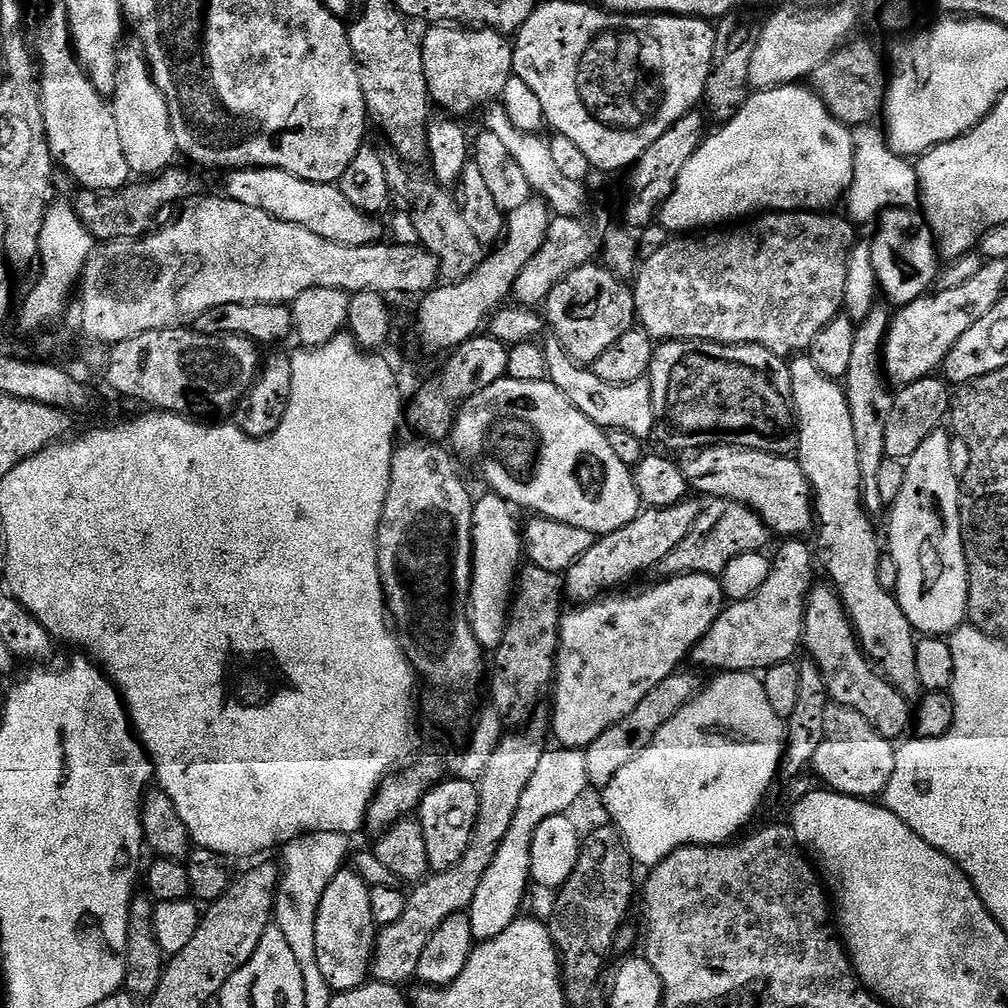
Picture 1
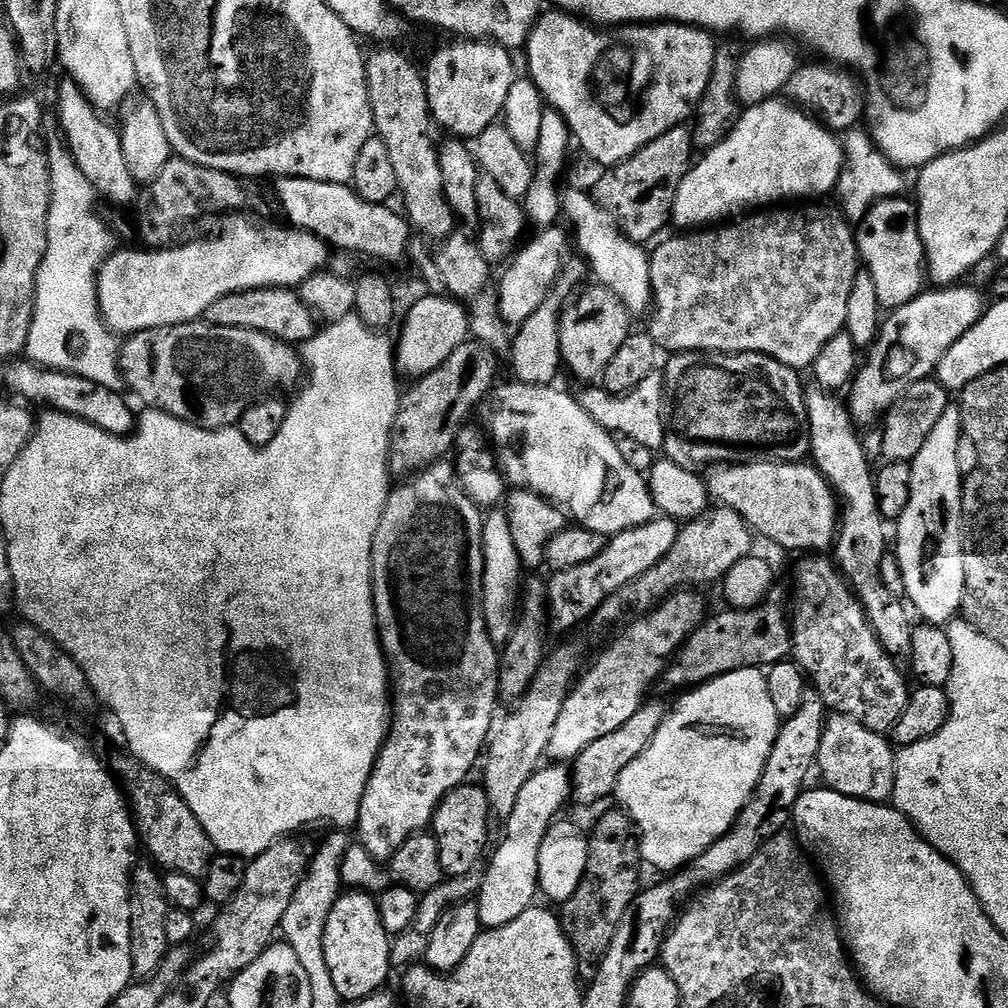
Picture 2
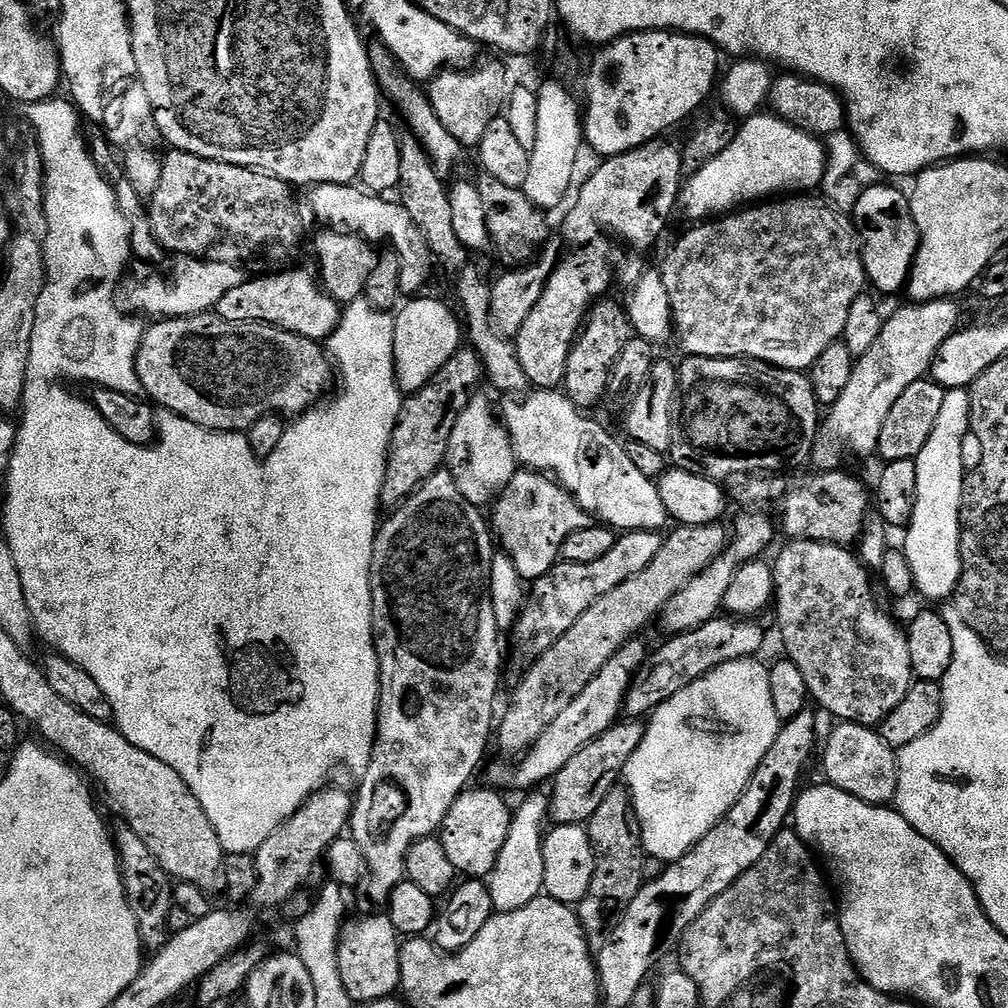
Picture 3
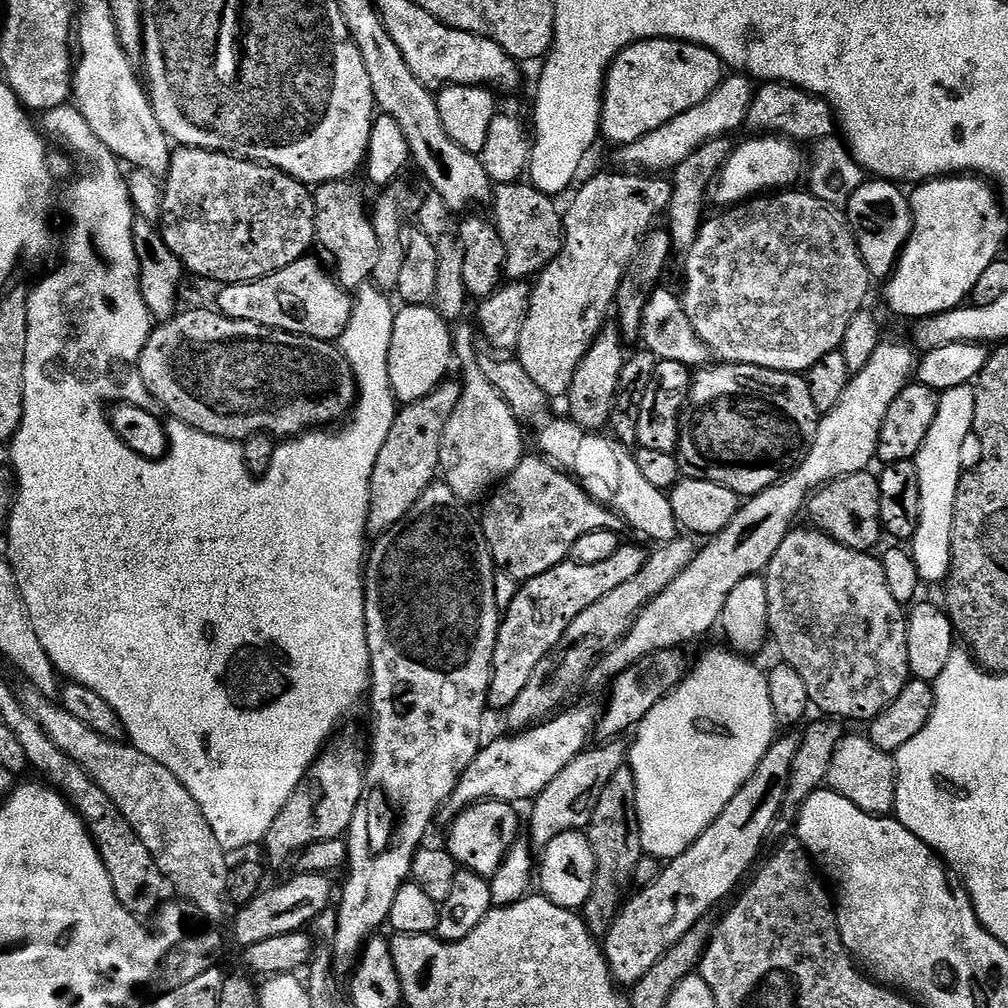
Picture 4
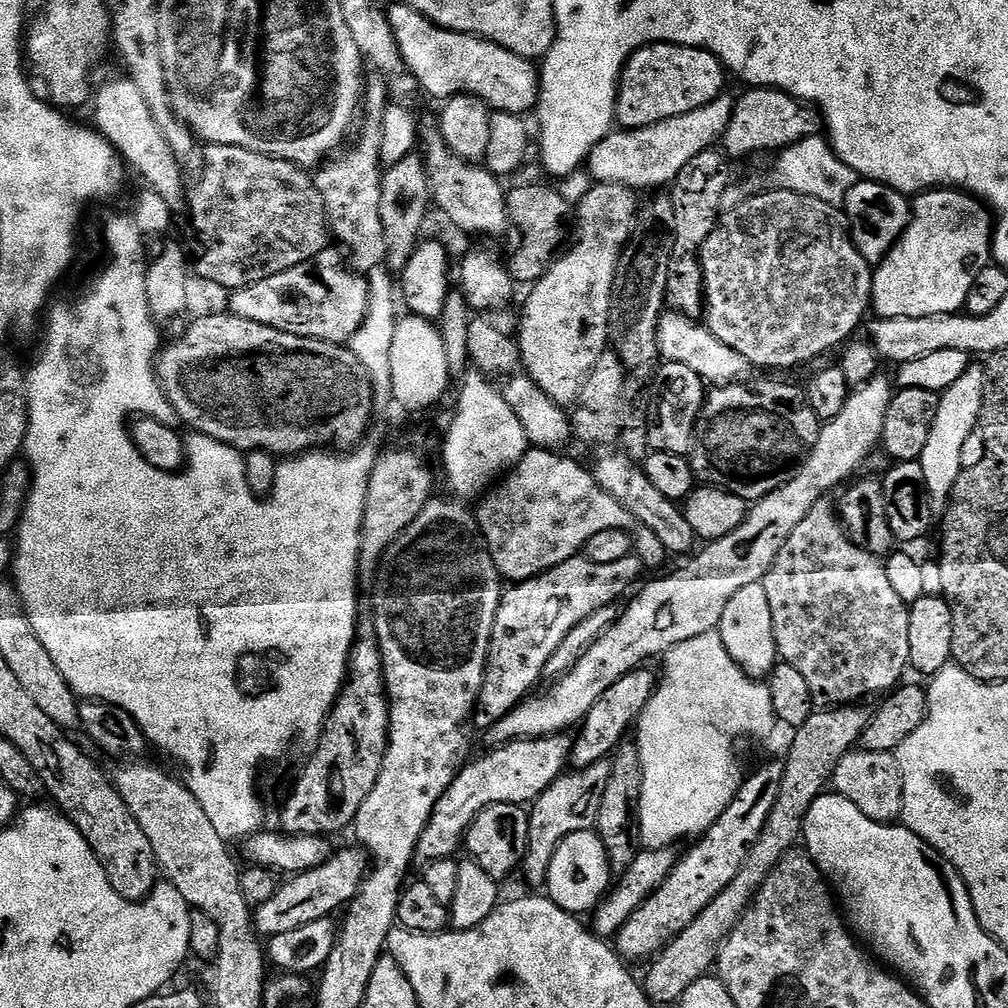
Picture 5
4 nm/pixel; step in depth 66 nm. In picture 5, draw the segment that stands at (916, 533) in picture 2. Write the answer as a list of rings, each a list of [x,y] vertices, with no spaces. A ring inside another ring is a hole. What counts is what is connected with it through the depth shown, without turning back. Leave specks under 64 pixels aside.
[[[969,366],[966,374],[962,374],[962,378],[958,378],[958,382],[954,382],[954,386],[947,388],[940,397],[938,418],[934,418],[926,450],[922,450],[919,458],[933,505],[944,506],[949,503],[952,488],[962,471],[962,445],[966,443],[966,438],[970,438],[970,434],[978,431],[983,401],[984,368],[980,366]]]

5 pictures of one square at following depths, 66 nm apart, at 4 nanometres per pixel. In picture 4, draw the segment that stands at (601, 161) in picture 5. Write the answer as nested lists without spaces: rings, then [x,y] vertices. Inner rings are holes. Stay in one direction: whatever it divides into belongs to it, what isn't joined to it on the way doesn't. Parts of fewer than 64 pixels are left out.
[[[728,74],[721,79],[720,84],[706,98],[706,102],[698,102],[694,110],[686,110],[686,114],[678,114],[666,126],[658,126],[650,134],[638,138],[638,142],[630,142],[619,149],[620,160],[625,169],[639,170],[644,174],[664,174],[669,170],[675,170],[679,164],[686,162],[698,146],[706,142],[716,140],[720,136],[728,136],[741,127],[745,127],[750,110],[750,102],[754,95],[754,84],[747,75]]]

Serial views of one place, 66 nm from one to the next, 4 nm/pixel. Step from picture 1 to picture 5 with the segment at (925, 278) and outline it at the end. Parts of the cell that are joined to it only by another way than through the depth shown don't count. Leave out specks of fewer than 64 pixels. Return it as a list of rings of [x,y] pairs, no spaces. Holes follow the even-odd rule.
[[[861,179],[857,182],[850,194],[846,194],[842,208],[846,213],[848,231],[852,234],[856,249],[860,251],[862,258],[866,258],[866,262],[873,266],[888,257],[890,250],[900,241],[900,236],[908,228],[909,197],[874,180]]]

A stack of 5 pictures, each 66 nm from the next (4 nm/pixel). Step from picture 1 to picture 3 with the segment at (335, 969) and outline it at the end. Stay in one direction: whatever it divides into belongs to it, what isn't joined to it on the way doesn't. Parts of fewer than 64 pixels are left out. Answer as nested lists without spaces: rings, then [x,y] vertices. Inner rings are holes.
[[[386,914],[380,916],[364,916],[361,920],[349,919],[340,929],[340,944],[336,947],[338,970],[342,976],[342,986],[346,986],[346,994],[350,994],[353,1005],[363,1006],[391,997],[400,986],[400,945],[401,937],[397,936],[390,918]]]

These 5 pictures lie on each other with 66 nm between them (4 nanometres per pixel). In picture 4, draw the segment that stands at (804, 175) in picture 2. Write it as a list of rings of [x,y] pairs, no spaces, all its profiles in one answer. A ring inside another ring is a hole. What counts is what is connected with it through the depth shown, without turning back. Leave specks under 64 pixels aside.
[[[760,134],[752,139],[756,140],[748,140],[745,144],[737,143],[720,171],[714,185],[714,200],[724,204],[720,206],[735,206],[761,194],[771,193],[773,190],[784,190],[795,185],[792,183],[799,176],[801,179],[801,149],[793,141],[785,140],[775,134]]]

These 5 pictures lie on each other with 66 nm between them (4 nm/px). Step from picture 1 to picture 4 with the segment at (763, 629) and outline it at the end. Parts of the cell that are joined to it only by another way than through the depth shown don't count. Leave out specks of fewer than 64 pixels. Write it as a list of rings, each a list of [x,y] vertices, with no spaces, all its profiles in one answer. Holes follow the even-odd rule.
[[[679,647],[658,650],[654,654],[646,654],[638,662],[634,662],[622,674],[618,674],[611,681],[612,689],[608,692],[608,705],[603,705],[600,720],[596,724],[595,739],[600,742],[612,742],[623,732],[631,733],[640,725],[642,718],[654,710],[654,706],[664,696],[675,690],[684,680],[690,667],[689,661],[684,661],[684,656]]]

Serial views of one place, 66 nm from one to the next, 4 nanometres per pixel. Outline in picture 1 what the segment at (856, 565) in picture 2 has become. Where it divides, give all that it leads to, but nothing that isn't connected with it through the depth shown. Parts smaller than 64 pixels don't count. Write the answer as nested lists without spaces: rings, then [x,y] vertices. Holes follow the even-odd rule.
[[[800,354],[789,363],[790,382],[794,386],[794,402],[796,403],[796,422],[800,430],[800,447],[798,449],[798,459],[800,462],[800,469],[804,471],[805,478],[808,479],[808,486],[812,493],[814,501],[814,552],[818,557],[819,563],[822,565],[822,572],[826,577],[827,583],[835,588],[840,600],[844,604],[846,614],[852,620],[852,627],[856,630],[856,639],[860,642],[860,647],[863,648],[864,653],[867,654],[868,659],[873,661],[882,673],[885,680],[889,684],[900,691],[906,697],[916,698],[921,695],[922,689],[918,682],[918,662],[916,661],[916,642],[918,639],[917,633],[914,631],[912,623],[906,618],[906,614],[902,610],[902,606],[896,601],[895,595],[886,590],[882,590],[882,582],[878,582],[878,562],[882,555],[882,536],[876,533],[873,517],[869,516],[864,509],[864,499],[862,498],[862,466],[858,466],[858,446],[854,442],[854,422],[850,418],[850,406],[848,405],[848,393],[844,391],[843,387],[837,381],[826,378],[826,374],[822,374],[822,370],[818,370],[818,366],[814,366],[811,355]]]

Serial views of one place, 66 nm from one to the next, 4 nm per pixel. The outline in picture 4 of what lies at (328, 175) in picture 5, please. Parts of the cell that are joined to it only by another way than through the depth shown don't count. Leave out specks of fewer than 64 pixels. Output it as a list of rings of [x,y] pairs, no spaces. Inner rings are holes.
[[[331,180],[329,184],[321,184],[315,189],[314,195],[316,198],[316,244],[318,245],[318,248],[321,248],[321,250],[332,259],[330,268],[336,277],[336,281],[338,281],[344,288],[349,290],[358,290],[364,284],[371,281],[372,275],[374,274],[374,266],[378,262],[378,234],[372,225],[372,217],[369,209],[364,209],[364,196],[355,188],[354,185],[352,185],[352,182],[349,182],[348,180]]]

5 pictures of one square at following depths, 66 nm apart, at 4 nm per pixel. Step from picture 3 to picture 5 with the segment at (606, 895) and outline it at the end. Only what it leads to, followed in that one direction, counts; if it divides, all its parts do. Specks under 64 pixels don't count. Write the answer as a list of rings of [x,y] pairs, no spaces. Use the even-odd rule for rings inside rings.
[[[622,742],[612,753],[610,778],[606,782],[606,794],[602,794],[602,806],[598,806],[595,833],[606,846],[608,858],[612,861],[613,873],[622,874],[642,851],[640,842],[640,795],[642,794],[642,758],[635,742]]]

